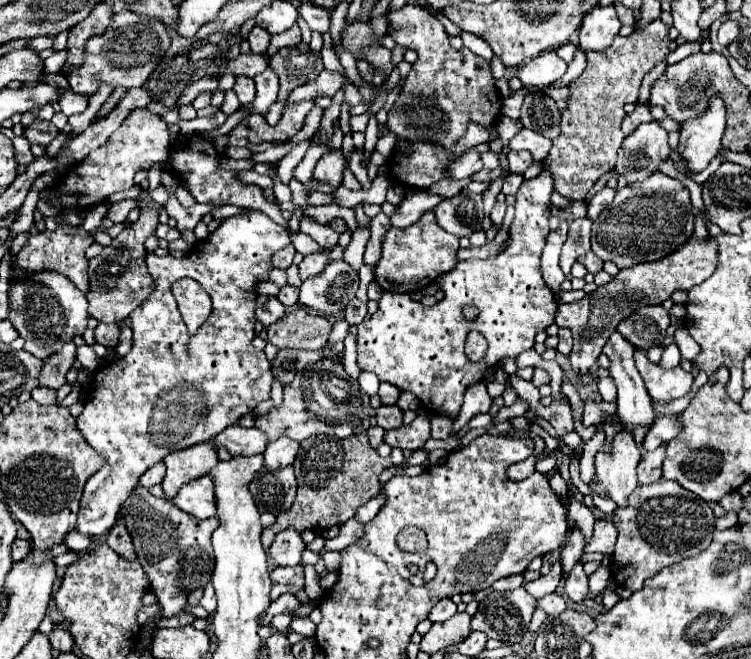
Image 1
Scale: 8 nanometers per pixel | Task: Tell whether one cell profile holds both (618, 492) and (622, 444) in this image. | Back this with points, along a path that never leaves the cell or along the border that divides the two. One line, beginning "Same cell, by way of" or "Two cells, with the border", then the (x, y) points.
Same cell, by way of (620, 461)

